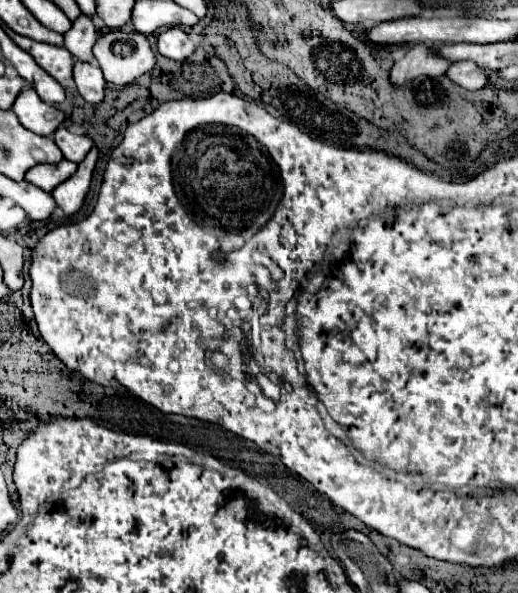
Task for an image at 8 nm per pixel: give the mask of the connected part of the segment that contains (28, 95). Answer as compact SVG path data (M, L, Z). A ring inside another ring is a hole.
M24 89L18 95L12 111L28 131L44 137L50 137L64 121L64 113L56 106L44 103L34 89Z

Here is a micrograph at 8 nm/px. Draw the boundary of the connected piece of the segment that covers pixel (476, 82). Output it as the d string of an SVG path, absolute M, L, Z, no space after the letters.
M458 61L458 63L452 63L448 73L446 73L454 83L458 83L460 87L464 89L482 89L486 87L488 83L488 73L482 71L476 63L470 63L470 61Z

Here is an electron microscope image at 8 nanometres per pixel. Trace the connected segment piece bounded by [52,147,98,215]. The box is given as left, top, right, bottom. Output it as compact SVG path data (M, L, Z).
M92 147L90 153L84 157L84 161L78 163L78 171L68 181L64 181L58 189L52 191L52 197L56 199L58 207L66 215L78 213L80 207L84 205L84 199L86 199L88 189L90 189L96 159L98 159L98 149Z

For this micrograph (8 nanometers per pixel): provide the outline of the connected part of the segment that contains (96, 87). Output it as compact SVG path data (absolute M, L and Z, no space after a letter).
M76 61L74 63L74 81L76 81L76 89L84 101L100 103L104 99L106 81L96 63Z

